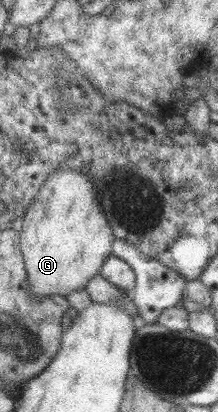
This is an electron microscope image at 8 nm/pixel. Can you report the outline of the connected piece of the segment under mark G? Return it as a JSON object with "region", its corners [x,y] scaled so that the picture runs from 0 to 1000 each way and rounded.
{"region":[[[307,410],[234,420],[110,515],[87,561],[124,701],[161,721],[303,718],[454,663],[523,585],[408,430]]]}

